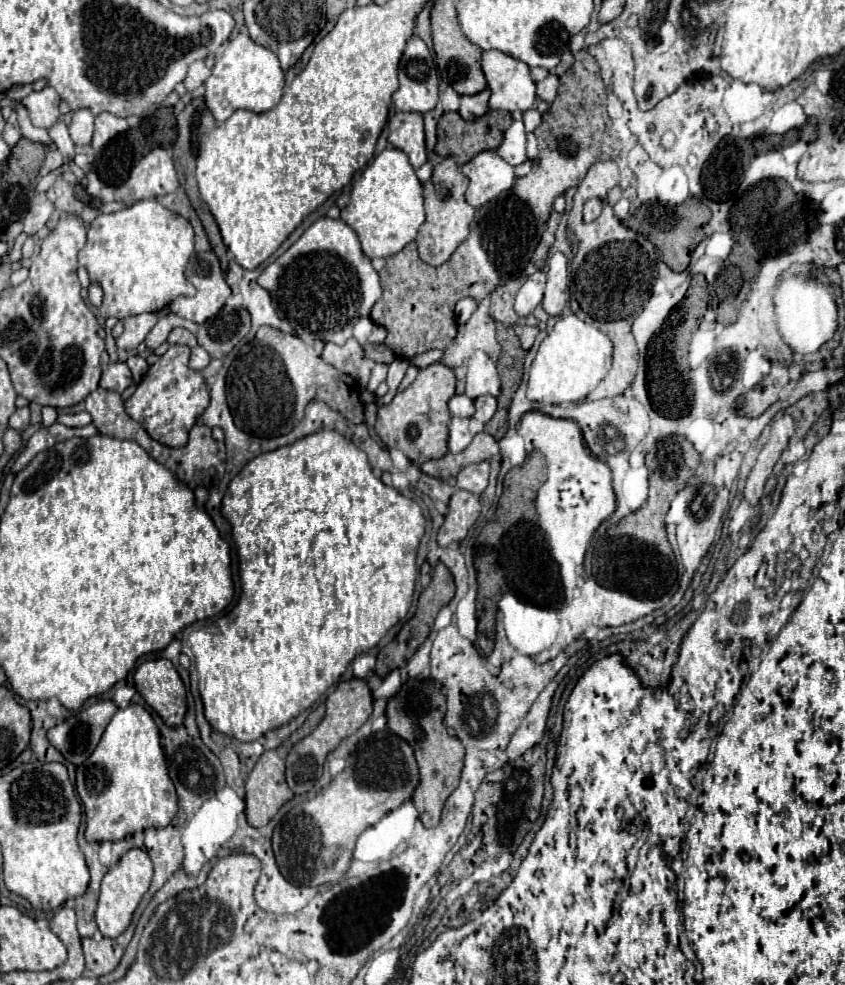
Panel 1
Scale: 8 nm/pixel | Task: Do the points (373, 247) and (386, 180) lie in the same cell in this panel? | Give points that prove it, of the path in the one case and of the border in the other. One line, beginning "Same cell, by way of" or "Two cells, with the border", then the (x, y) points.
Same cell, by way of (377, 243), (387, 220), (381, 201)

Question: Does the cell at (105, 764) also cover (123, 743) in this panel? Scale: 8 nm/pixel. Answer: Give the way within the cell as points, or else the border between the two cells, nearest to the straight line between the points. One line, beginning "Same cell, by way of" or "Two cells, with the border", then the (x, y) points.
Same cell, by way of (112, 750)

